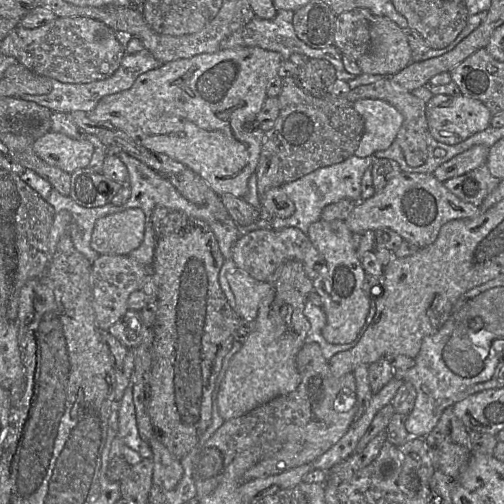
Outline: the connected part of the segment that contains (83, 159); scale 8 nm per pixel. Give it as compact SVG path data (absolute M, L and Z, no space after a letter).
M49 131L35 140L33 149L48 164L71 174L89 166L95 144L89 140L74 139Z

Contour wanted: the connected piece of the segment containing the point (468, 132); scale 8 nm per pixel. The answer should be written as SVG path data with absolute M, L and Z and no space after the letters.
M433 95L426 104L431 136L454 145L490 126L492 113L479 100L460 95Z

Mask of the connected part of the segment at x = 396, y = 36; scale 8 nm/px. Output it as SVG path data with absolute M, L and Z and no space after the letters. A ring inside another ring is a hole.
M374 16L370 27L370 50L357 59L362 73L393 76L412 62L408 40L396 23Z

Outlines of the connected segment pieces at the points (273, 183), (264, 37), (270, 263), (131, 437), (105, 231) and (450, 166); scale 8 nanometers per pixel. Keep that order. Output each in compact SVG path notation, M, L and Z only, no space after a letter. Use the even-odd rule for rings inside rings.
M291 76L282 78L282 88L278 99L279 115L273 128L265 133L256 170L260 200L273 187L282 187L318 168L346 160L355 153L364 133L364 120L352 106L338 106L325 98L308 94L296 85Z
M278 10L276 16L269 20L261 19L256 16L245 26L224 39L220 44L220 49L260 47L265 50L280 53L283 59L289 59L289 56L293 53L300 53L308 58L326 59L331 62L335 68L337 79L349 81L357 77L357 75L346 71L342 61L342 53L335 45L324 48L313 48L300 40L293 27L293 16L294 11L292 10Z
M298 228L259 229L241 237L232 247L232 260L238 269L248 273L253 278L268 282L277 268L288 260L297 260L303 264L306 275L314 281L323 270L325 260L314 247L306 233Z
M134 371L121 400L116 404L118 411L118 430L116 436L118 436L126 446L137 451L142 458L152 458L153 452L149 442L142 440L138 432L135 406L133 403L133 387Z
M140 208L104 216L95 222L90 245L100 255L128 255L141 245L145 226Z
M475 145L441 164L433 172L433 175L440 182L444 182L452 177L461 176L486 164L488 154L488 147L484 145Z

